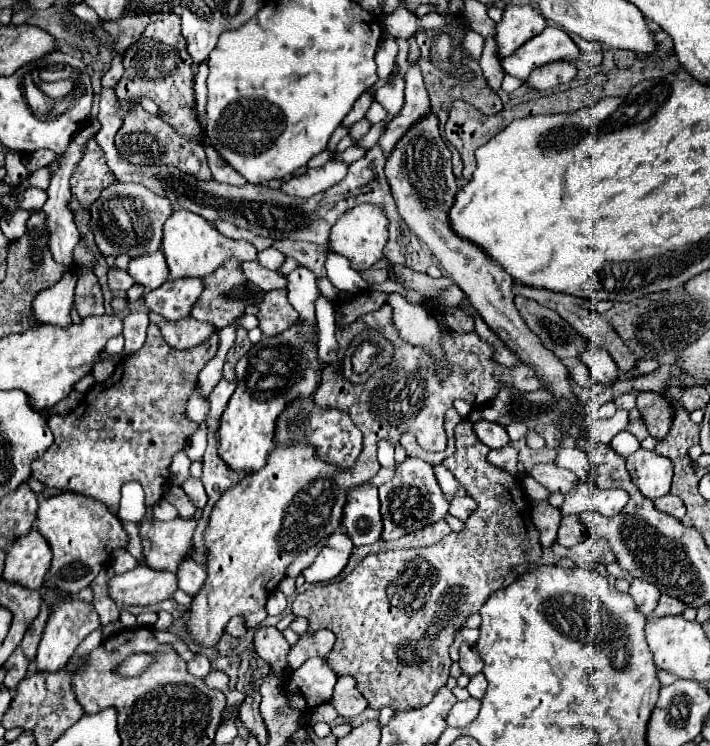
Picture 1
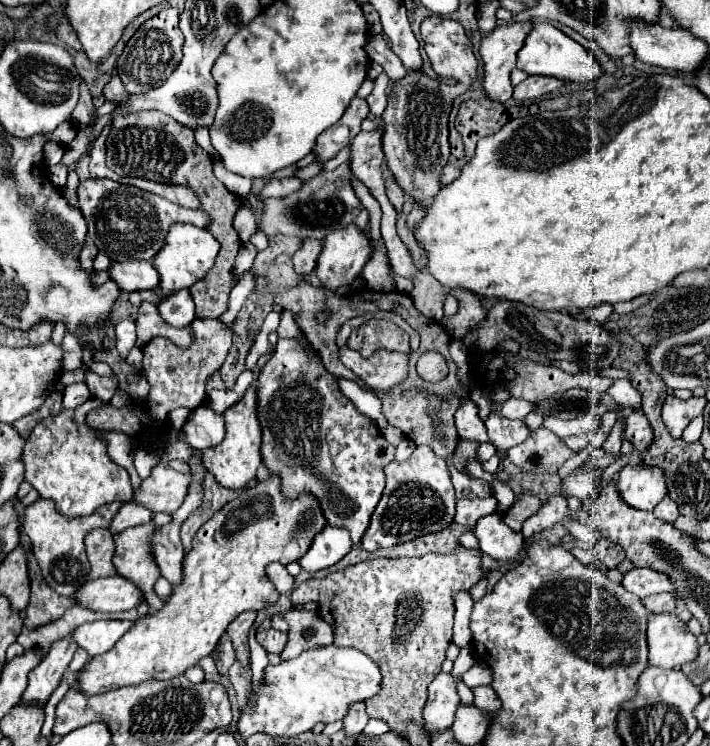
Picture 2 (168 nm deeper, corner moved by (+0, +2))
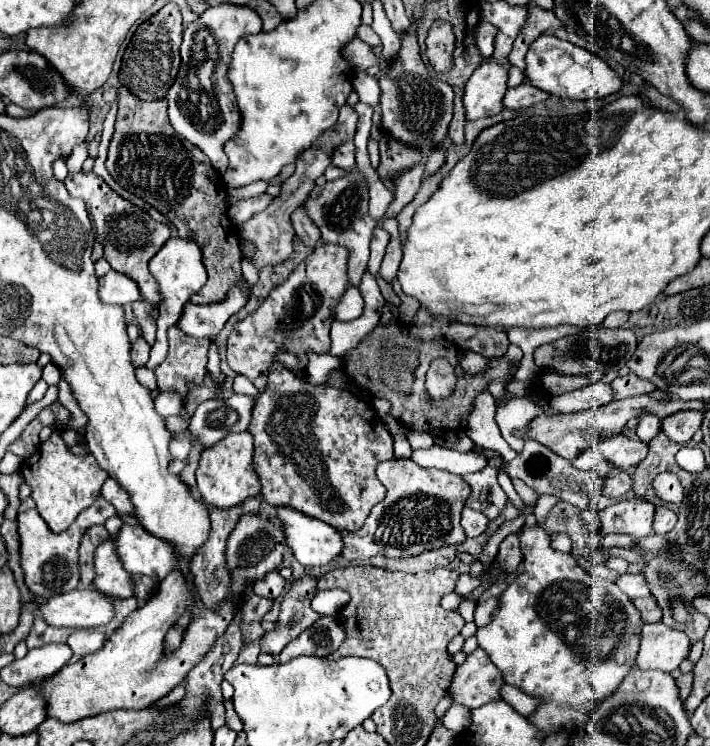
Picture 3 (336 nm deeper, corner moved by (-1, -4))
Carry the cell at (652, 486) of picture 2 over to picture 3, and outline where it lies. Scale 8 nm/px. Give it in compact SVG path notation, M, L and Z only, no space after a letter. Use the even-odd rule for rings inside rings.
M641 498L615 502L599 514L601 532L607 534L611 532L609 526L617 526L617 532L631 534L635 538L645 538L651 534L653 514L655 514L655 504Z

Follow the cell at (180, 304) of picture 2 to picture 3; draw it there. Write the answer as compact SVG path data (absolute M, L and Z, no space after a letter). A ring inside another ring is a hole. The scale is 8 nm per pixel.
M235 284L235 288L231 288L231 296L227 296L227 300L221 300L219 304L201 306L187 302L177 326L185 334L195 338L215 338L229 320L229 316L233 316L245 306L247 298L249 296L243 296L243 288Z

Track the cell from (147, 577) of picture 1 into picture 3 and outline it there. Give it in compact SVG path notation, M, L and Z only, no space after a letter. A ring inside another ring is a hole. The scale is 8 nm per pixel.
M85 588L53 596L45 604L39 604L39 610L51 626L97 628L115 618L113 602L113 598L103 596L95 588Z

